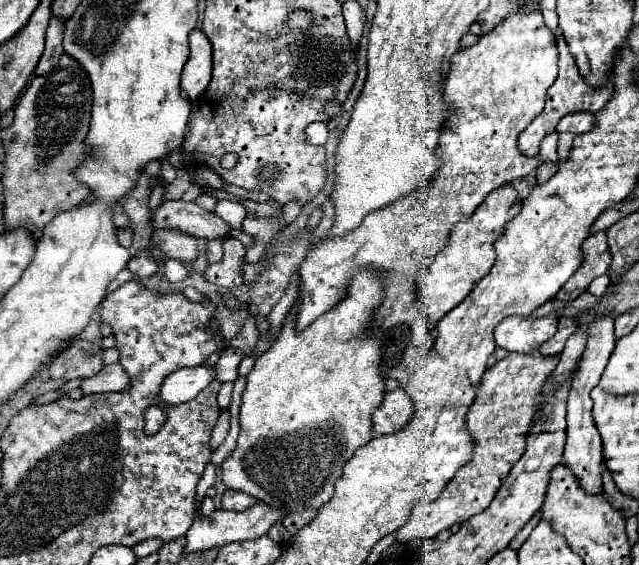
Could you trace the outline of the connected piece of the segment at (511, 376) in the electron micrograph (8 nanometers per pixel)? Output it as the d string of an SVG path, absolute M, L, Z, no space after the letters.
M534 349L532 353L524 355L510 353L494 367L486 369L480 391L466 413L466 431L472 435L472 439L476 439L472 459L460 467L452 481L446 483L438 499L430 503L418 501L412 507L410 521L394 531L398 543L436 537L442 529L450 529L454 523L462 523L468 517L482 513L492 503L500 481L504 481L512 465L516 465L524 453L524 437L528 435L528 425L534 415L532 399L542 389L546 377L556 365L558 357L542 357L540 351Z

